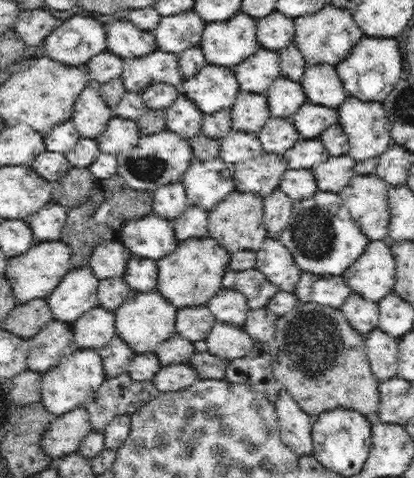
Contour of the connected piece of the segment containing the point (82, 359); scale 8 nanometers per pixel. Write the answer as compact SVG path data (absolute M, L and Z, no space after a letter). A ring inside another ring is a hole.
M78 348L71 355L61 358L55 367L42 373L40 401L48 412L60 416L82 405L87 396L97 391L105 380L106 373L99 351L93 348Z

